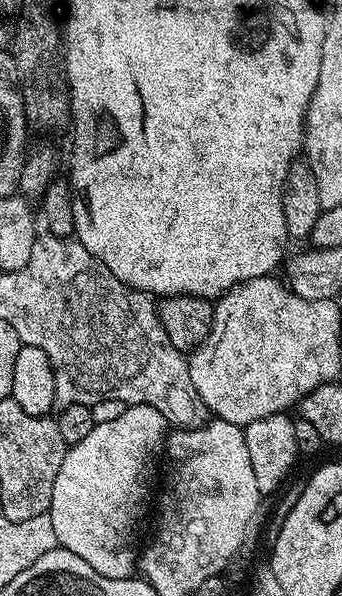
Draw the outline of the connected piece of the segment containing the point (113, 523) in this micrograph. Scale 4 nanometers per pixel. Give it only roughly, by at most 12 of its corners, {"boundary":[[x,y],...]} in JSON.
{"boundary":[[132,404],[70,445],[49,513],[60,548],[136,575],[139,479],[169,425]]}

